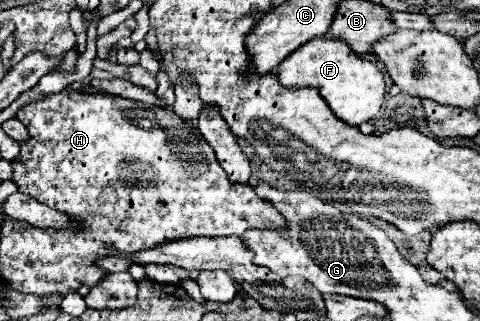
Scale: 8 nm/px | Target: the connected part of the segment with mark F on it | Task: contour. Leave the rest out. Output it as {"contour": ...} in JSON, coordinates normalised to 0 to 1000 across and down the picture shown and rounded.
{"contour":[[[658,115],[642,128],[638,140],[621,146],[613,165],[604,165],[579,209],[575,240],[583,265],[596,265],[600,277],[625,277],[625,271],[654,271],[671,296],[671,308],[683,321],[692,352],[733,389],[746,396],[758,377],[771,377],[800,321],[800,240],[788,221],[783,196],[763,190],[733,165],[733,153],[704,128],[704,121],[675,121]]]}

